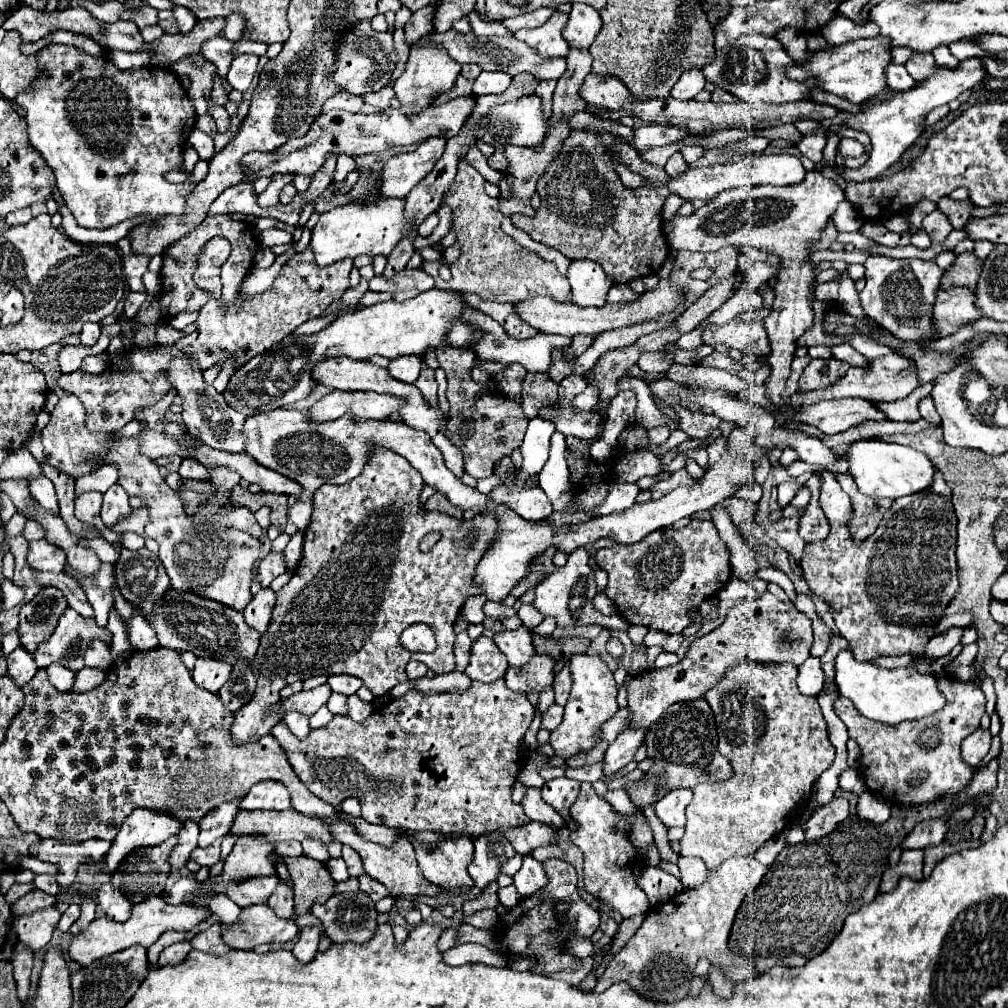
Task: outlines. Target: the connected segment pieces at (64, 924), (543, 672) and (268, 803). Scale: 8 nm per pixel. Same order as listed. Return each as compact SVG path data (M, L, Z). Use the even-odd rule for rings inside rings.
M71 903L71 905L69 905L69 909L61 915L61 921L59 921L59 925L57 925L57 927L59 927L61 931L69 931L69 927L77 921L79 913L81 913L81 907L79 907L77 903Z
M535 653L527 665L509 667L505 681L513 691L541 691L543 687L553 683L553 665L555 661L551 657Z
M259 781L255 783L247 797L243 799L241 809L275 809L275 811L283 811L291 807L291 799L289 799L289 791L283 783L279 781Z

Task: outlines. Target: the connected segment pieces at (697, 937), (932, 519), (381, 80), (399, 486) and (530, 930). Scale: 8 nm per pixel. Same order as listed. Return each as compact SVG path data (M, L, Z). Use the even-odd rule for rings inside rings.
M755 857L727 859L719 869L709 871L709 879L701 887L685 889L667 903L651 909L639 931L613 957L605 973L597 979L593 991L603 993L605 985L625 981L647 999L677 1001L689 993L691 975L697 959L701 957L709 959L713 965L719 965L725 977L731 981L753 977L749 959L731 953L727 941L739 905L759 885L763 873L767 873L767 867L761 865Z
M939 469L933 475L933 483L919 493L899 497L893 501L877 531L865 541L855 541L849 533L849 521L853 519L853 507L849 495L841 489L833 471L817 471L821 481L821 509L831 525L831 533L823 543L807 545L803 551L801 567L809 587L821 595L831 607L839 633L849 641L851 651L861 661L871 663L877 657L925 655L929 639L935 635L935 627L941 621L947 605L953 601L959 589L959 565L955 557L957 545L957 517L951 503L951 489L947 487Z
M363 19L357 21L355 27L343 33L343 37L337 41L337 61L335 61L337 69L329 77L341 89L355 95L365 95L371 91L379 91L389 83L395 63L397 63L397 53L393 49L391 33L375 33L371 23Z
M377 445L375 449L371 449L371 455L361 471L359 477L351 479L349 483L343 483L343 485L323 485L315 491L313 495L313 517L311 517L311 523L305 531L305 543L303 543L303 557L299 561L299 567L295 569L291 581L287 585L283 585L275 595L277 595L277 601L275 601L275 607L273 607L273 615L271 615L271 625L267 629L267 633L261 635L261 641L259 641L259 651L253 659L253 675L257 679L257 691L253 695L253 699L243 707L239 709L239 713L235 713L235 719L231 723L231 739L235 743L249 743L249 741L259 741L263 735L267 735L273 725L277 725L279 721L275 721L275 717L267 717L267 721L263 721L263 713L275 705L279 701L279 691L285 687L285 685L291 685L295 681L303 681L307 677L315 677L315 675L337 675L337 673L347 673L347 675L355 675L359 677L365 687L375 695L375 697L383 697L385 693L389 693L395 685L399 683L405 683L407 681L407 673L405 673L405 667L411 659L421 659L429 669L433 669L435 673L449 673L455 669L455 661L453 661L453 641L455 641L455 631L453 631L453 623L465 603L467 597L475 595L475 585L471 585L471 573L475 569L475 561L479 561L483 549L487 549L487 545L491 543L491 537L495 537L495 519L493 517L473 517L471 523L465 523L463 521L457 521L457 519L451 519L449 515L445 513L439 513L439 511L427 511L423 509L423 505L419 503L419 493L423 489L423 479L419 477L419 471L411 467L411 463L405 459L405 457L399 457L399 453L387 449L387 447L381 447ZM469 527L471 531L475 533L475 541L471 545L465 543L465 537L469 533ZM431 531L439 531L441 533L441 541L437 541L431 551L423 553L419 551L419 543L421 539L431 533ZM453 541L457 543L463 543L463 551L455 553L453 551ZM305 623L335 623L333 627L297 627L297 625L305 625ZM413 623L429 623L429 627L435 631L435 639L437 639L437 645L439 649L435 649L433 653L411 653L407 651L401 643L399 643L399 635L403 629L407 629L409 625Z
M547 859L543 861L543 871L547 875L547 885L539 889L537 893L523 897L513 909L499 915L497 925L493 927L495 943L499 945L499 951L507 955L509 959L517 957L529 957L533 959L531 973L535 975L553 975L559 971L575 971L581 963L579 957L575 957L567 949L567 935L579 935L579 937L591 937L595 929L601 923L599 913L589 907L579 891L577 891L577 873L575 869L561 861L561 859ZM565 903L565 913L557 911L557 905Z

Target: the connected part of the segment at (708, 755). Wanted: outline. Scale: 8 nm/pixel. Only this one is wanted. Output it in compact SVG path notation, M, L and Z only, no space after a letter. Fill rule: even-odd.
M705 699L671 705L671 709L667 709L667 713L663 713L663 717L659 717L659 721L655 721L655 725L649 727L647 743L649 743L649 757L655 759L655 765L647 773L647 781L625 785L631 801L637 807L647 807L655 799L657 785L653 783L653 777L657 775L661 777L661 785L667 789L675 787L693 789L703 781L727 779L731 775L729 761L717 751L715 719Z

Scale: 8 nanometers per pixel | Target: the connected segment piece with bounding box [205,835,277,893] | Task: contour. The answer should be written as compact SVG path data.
M239 835L237 843L227 857L223 873L211 883L205 881L211 893L223 893L219 889L219 881L227 877L255 877L255 875L275 875L275 863L271 855L275 853L275 843L269 843L265 835Z

